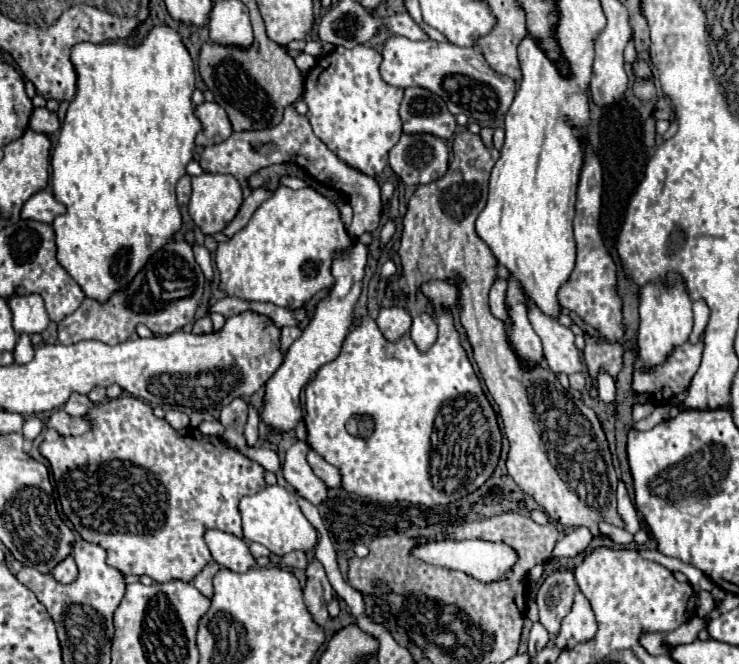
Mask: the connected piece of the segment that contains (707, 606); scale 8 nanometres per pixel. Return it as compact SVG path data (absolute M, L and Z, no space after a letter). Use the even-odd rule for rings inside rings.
M702 592L702 596L696 598L696 608L698 608L698 616L706 616L714 608L712 594L710 592Z

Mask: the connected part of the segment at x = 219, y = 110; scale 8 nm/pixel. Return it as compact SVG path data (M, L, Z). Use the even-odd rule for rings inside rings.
M204 102L196 106L196 118L202 122L202 130L196 136L198 146L212 146L224 142L232 134L226 110L216 102Z

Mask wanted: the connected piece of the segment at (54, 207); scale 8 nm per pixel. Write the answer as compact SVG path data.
M40 190L36 192L24 206L22 206L22 218L28 220L38 220L38 222L46 222L52 224L56 216L64 214L66 206L62 202L58 202L48 190Z

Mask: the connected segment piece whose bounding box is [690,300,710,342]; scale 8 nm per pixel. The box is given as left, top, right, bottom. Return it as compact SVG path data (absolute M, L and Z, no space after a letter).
M696 300L694 302L694 330L690 334L690 342L696 342L700 332L702 332L702 326L708 324L708 316L710 316L710 308L706 306L704 300Z

